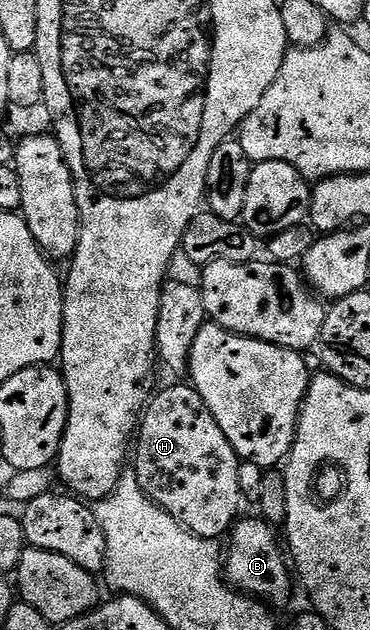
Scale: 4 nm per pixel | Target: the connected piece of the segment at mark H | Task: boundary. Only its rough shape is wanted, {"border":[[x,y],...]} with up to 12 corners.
{"border":[[189,384],[147,401],[132,473],[164,512],[222,537],[240,459]]}

